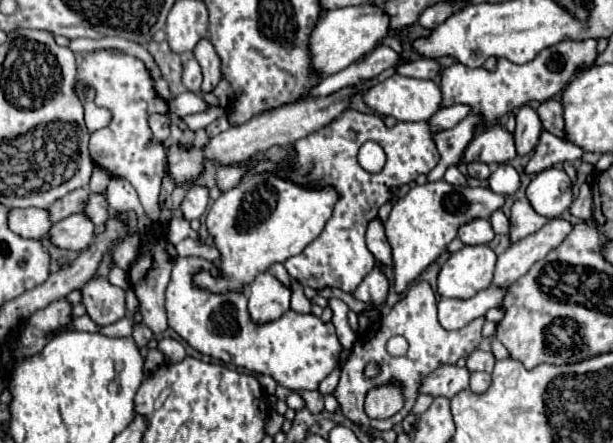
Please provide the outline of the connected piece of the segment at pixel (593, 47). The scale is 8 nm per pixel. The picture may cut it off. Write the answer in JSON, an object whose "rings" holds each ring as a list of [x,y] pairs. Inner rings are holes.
{"rings":[[[587,38],[587,40],[563,40],[559,44],[553,44],[551,48],[539,52],[535,60],[521,66],[499,58],[495,72],[483,67],[471,69],[463,64],[453,64],[451,68],[445,68],[441,72],[441,92],[443,92],[441,106],[469,104],[473,112],[483,114],[485,118],[483,124],[485,122],[489,124],[501,118],[503,114],[517,110],[523,104],[545,102],[561,94],[567,88],[569,80],[575,76],[575,72],[593,68],[595,60],[597,60],[597,42],[593,38]]]}

